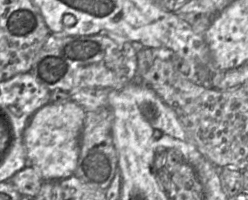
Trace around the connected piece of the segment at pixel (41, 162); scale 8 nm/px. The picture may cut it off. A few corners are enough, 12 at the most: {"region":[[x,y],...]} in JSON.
{"region":[[49,102],[23,132],[44,181],[75,174],[86,111]]}

